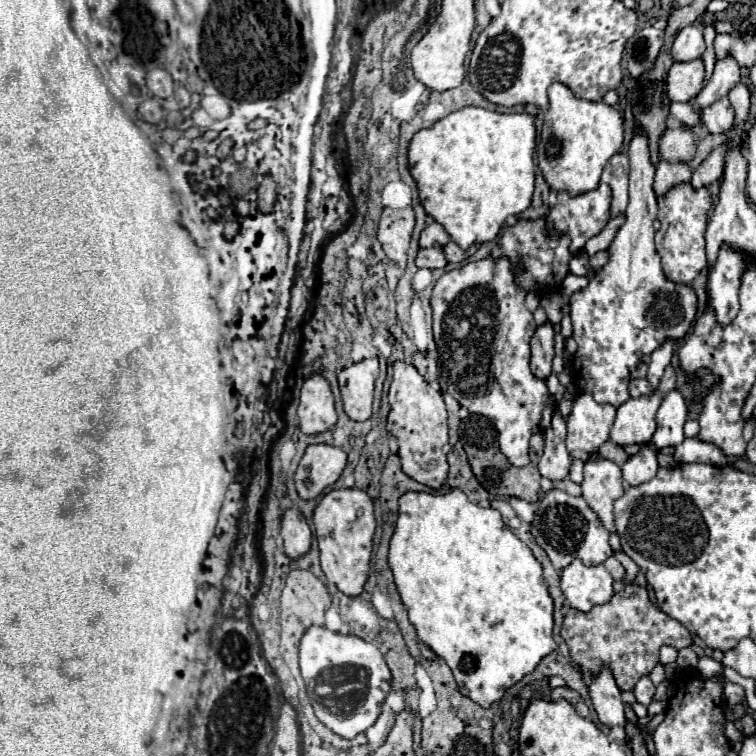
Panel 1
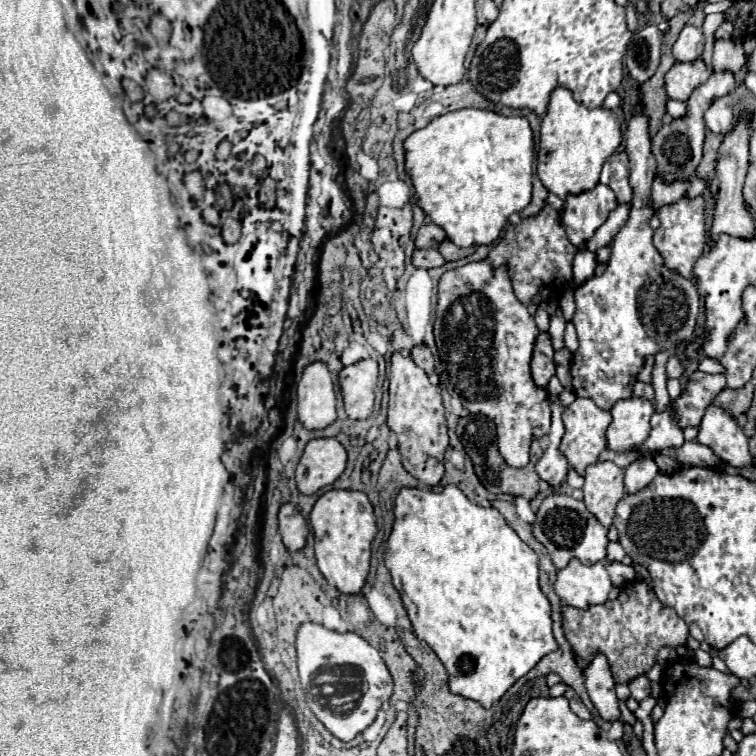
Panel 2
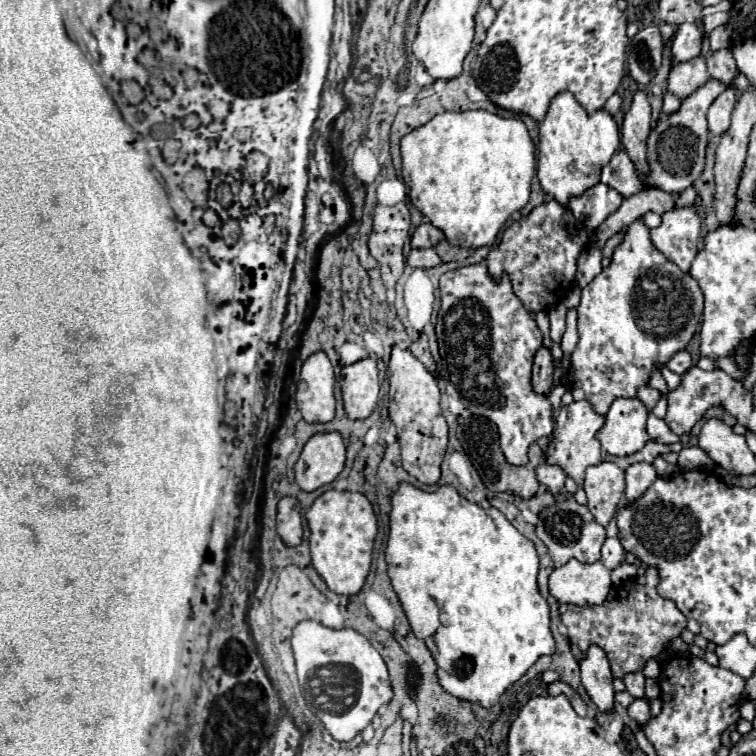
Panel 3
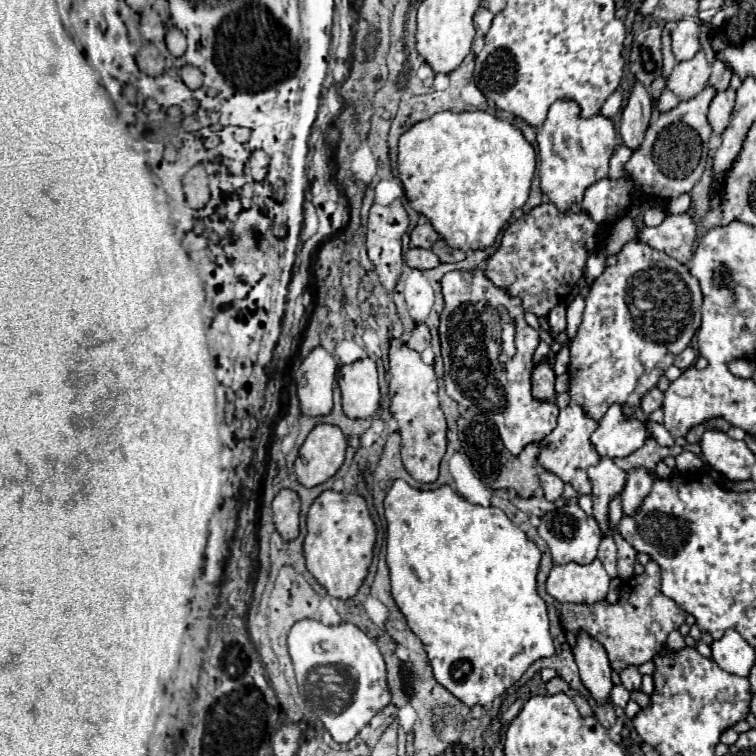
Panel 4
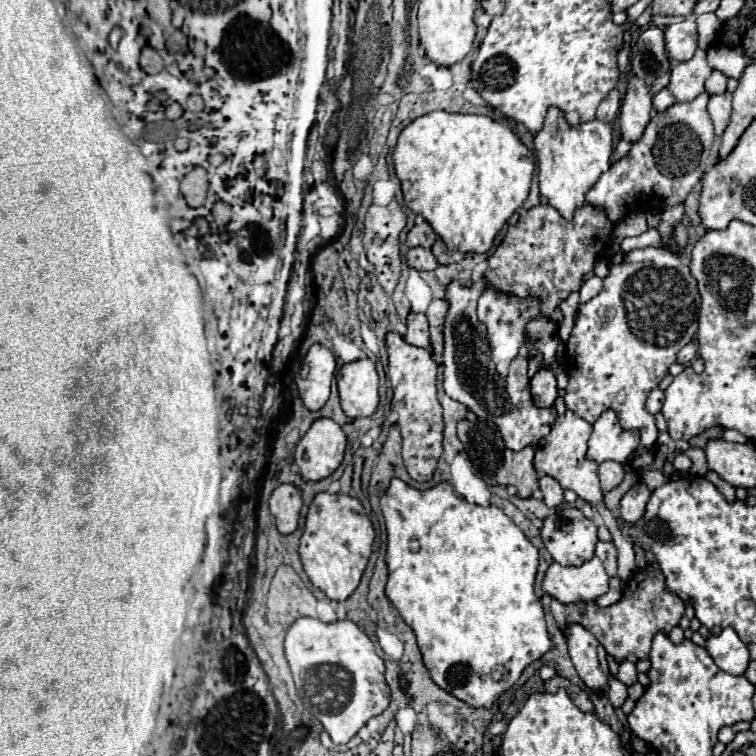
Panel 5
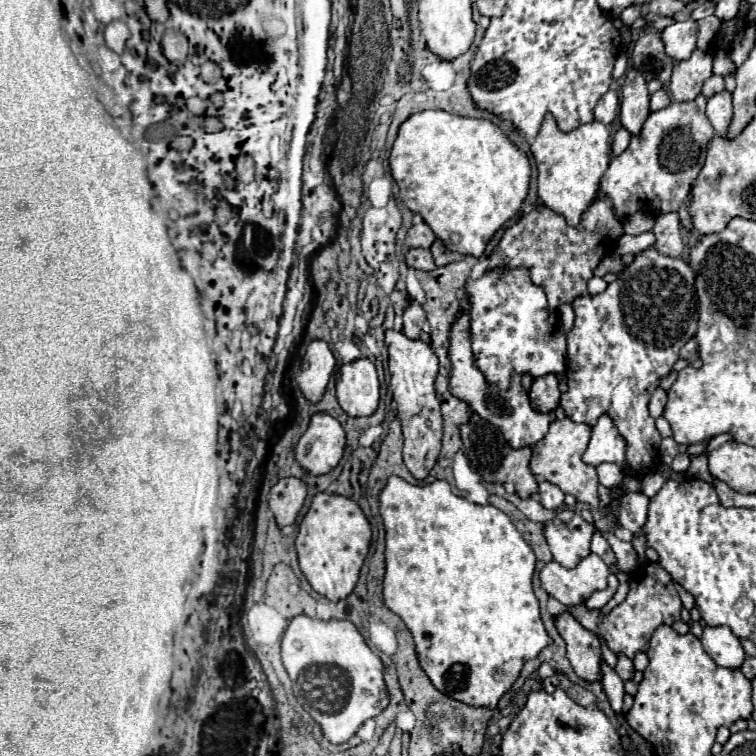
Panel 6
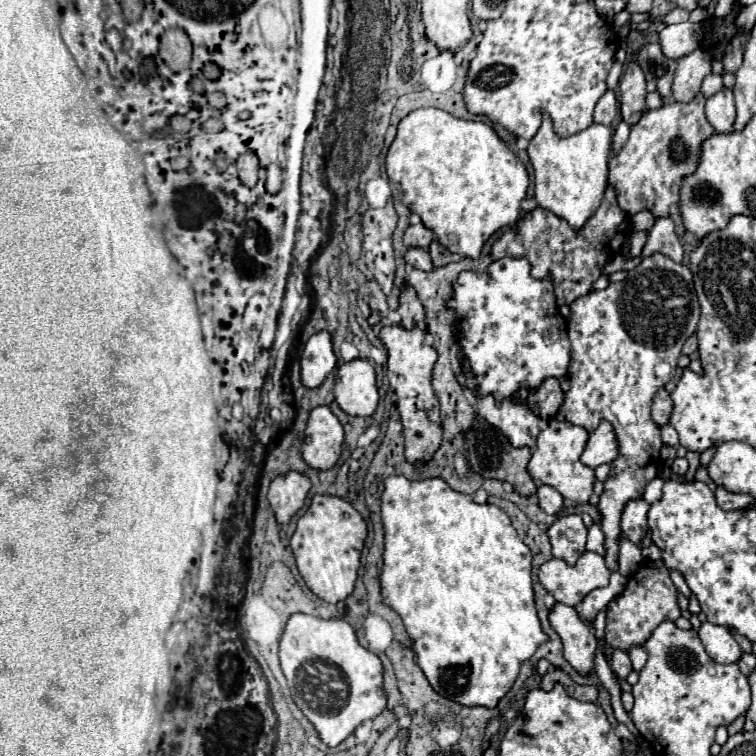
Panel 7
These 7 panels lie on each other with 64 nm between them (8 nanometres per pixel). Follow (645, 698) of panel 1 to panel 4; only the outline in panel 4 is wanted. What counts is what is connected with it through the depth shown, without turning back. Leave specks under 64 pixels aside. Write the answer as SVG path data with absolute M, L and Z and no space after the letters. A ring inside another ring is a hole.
M628 666L628 668L624 668L624 670L620 672L620 680L622 680L622 686L632 692L632 690L638 690L638 688L640 688L640 684L642 684L642 674L638 672L636 666Z

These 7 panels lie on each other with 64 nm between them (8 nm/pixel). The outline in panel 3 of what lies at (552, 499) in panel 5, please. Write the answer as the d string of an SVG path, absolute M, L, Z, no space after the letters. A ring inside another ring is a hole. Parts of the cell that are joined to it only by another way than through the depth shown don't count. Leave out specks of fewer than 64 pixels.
M544 462L542 466L536 468L536 476L538 476L538 482L548 488L550 494L560 494L564 490L566 476L558 466L550 466Z

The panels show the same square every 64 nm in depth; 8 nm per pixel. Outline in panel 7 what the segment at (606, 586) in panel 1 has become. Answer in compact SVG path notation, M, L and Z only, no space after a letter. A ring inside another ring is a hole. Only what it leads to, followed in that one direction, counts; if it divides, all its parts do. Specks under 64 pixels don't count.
M584 552L574 566L560 558L552 558L540 566L542 586L558 600L576 606L588 592L608 586L610 570L596 552Z

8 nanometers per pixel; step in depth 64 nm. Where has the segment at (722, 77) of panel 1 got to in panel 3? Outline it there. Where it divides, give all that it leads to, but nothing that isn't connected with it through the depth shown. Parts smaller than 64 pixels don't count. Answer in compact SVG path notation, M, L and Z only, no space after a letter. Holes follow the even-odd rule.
M708 80L700 90L696 90L692 96L688 96L682 106L672 112L668 118L658 120L656 128L650 130L650 136L646 140L646 162L650 166L646 174L646 182L650 188L660 188L670 194L684 192L688 186L694 184L694 180L704 170L704 152L708 144L708 124L706 124L706 112L710 104L716 100L718 94L722 94L726 86L718 80Z

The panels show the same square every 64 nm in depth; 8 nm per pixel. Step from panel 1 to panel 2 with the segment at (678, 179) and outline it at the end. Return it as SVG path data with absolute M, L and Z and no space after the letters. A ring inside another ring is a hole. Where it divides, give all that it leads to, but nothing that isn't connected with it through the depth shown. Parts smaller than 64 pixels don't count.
M656 178L654 184L652 184L648 200L650 200L652 208L658 212L658 208L662 208L664 204L674 204L676 200L680 200L680 196L686 194L686 188L688 188L688 180L664 184L660 178Z

